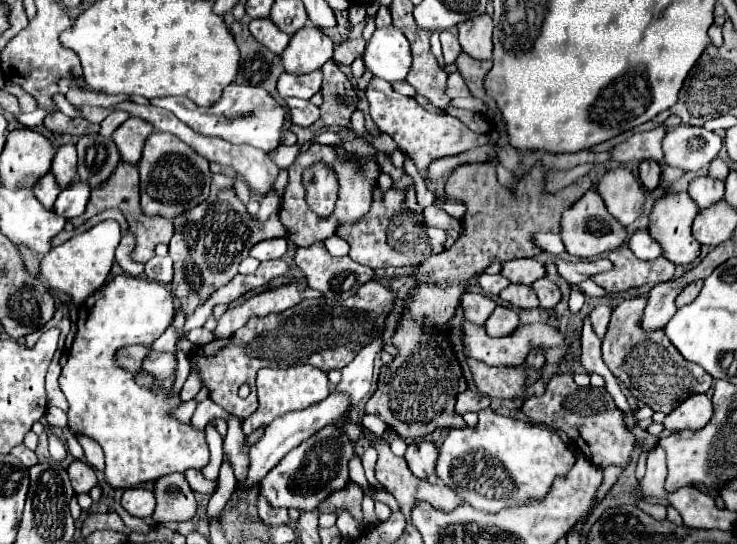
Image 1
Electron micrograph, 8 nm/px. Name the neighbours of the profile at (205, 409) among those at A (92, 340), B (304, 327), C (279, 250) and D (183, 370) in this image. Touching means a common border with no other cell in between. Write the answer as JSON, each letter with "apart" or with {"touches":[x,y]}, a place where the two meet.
{"A":{"touches":[194,427]},"B":{"touches":[221,407]},"C":"apart","D":"apart"}

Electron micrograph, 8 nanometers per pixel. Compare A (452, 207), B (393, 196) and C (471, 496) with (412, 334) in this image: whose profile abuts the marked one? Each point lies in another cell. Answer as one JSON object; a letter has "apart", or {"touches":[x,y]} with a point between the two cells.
{"A":{"touches":[462,204]},"B":{"touches":[430,256]},"C":{"touches":[456,427]}}

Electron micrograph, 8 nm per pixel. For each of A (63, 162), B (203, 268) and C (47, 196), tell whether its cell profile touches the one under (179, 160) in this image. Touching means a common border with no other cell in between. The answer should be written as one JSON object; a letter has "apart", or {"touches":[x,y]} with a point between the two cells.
{"A":"apart","B":{"touches":[191,208]},"C":"apart"}

